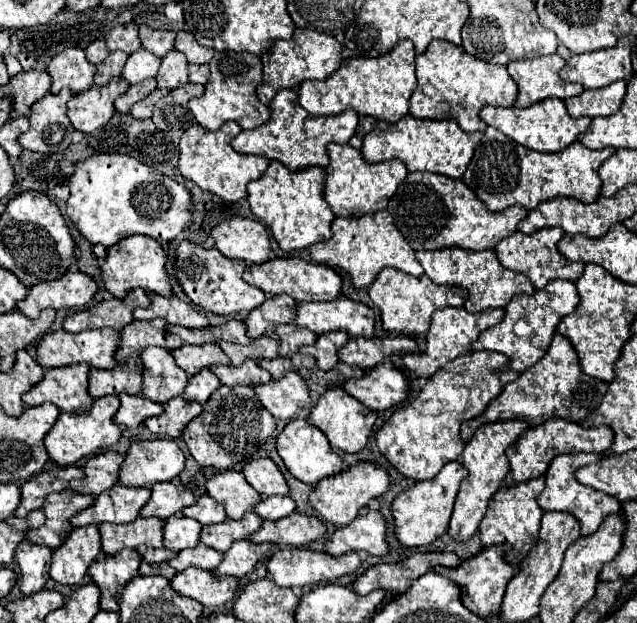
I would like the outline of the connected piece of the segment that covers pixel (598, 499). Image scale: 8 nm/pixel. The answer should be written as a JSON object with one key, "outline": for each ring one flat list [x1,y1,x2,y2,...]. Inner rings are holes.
{"outline":[[561,454,561,456,553,458,553,462,549,464,549,470,545,472,545,490,537,496,537,504,545,512,555,510,555,512,573,514,579,520,581,536,593,534,609,514,615,514,617,510,621,510,621,502,617,498,613,498,605,492,597,492,593,488,587,488,587,486,579,484,573,476,573,472,579,466,585,466,585,464,591,464,597,460,601,460,601,454]]}

